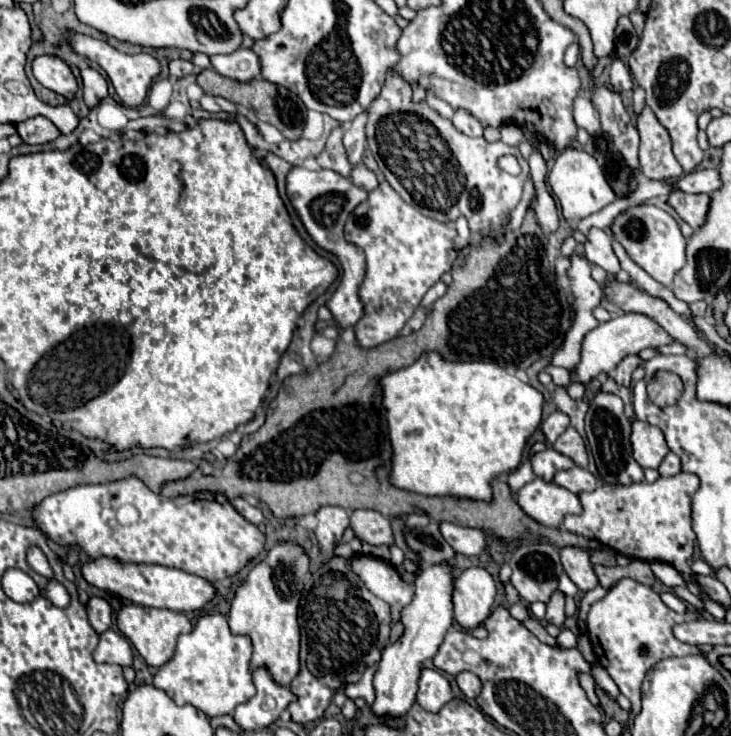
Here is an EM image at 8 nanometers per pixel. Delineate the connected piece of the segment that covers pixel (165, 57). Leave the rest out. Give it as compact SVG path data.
M145 48L145 52L149 52L151 56L155 56L163 68L161 76L167 78L167 62L173 58L183 58L183 60L191 60L191 52L189 50L179 50L179 48Z

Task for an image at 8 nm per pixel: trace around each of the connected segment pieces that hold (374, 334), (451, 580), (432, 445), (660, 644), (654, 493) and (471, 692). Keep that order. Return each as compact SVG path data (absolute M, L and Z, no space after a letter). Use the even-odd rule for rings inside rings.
M381 182L369 192L367 202L357 208L357 214L361 216L355 216L353 210L345 224L345 238L363 248L367 256L367 274L359 288L365 316L355 324L355 334L363 348L373 348L397 338L425 292L439 282L441 274L451 270L457 258L453 242L457 230L451 222L447 224L423 216L417 208L403 202L387 182Z
M439 562L439 564L431 564L431 566L425 566L421 568L421 572L417 574L415 578L415 596L413 600L403 608L401 612L401 622L405 626L405 632L403 636L395 642L395 644L389 644L381 656L381 662L379 662L379 668L377 668L377 674L375 674L375 702L373 702L373 712L375 714L389 714L389 716L405 716L407 710L413 706L415 702L415 694L417 694L417 684L419 684L419 674L421 674L421 668L423 668L423 662L433 658L439 650L439 646L443 644L443 638L445 638L445 632L451 628L453 624L453 590L455 590L455 576L453 576L453 570L455 566L449 564L449 562Z
M425 352L415 364L385 374L379 384L393 448L389 482L425 496L491 500L491 480L521 464L523 448L541 424L543 394L493 362L449 362L439 352Z
M631 578L619 580L603 600L591 606L587 616L587 632L593 644L593 652L601 662L601 666L615 680L621 694L625 694L631 700L633 704L631 710L635 714L641 710L641 682L645 678L645 672L653 664L671 656L699 654L695 646L683 644L673 636L673 624L695 620L699 616L701 614L693 608L689 608L685 614L673 612L661 602L657 592Z
M679 472L671 478L657 478L653 484L637 482L629 486L601 484L593 492L581 492L581 514L569 514L563 528L597 540L615 552L633 560L659 560L675 566L679 572L691 574L689 560L693 556L695 532L691 528L691 490L699 488L699 478Z
M461 672L457 674L457 686L467 698L475 698L481 692L481 682L473 672Z

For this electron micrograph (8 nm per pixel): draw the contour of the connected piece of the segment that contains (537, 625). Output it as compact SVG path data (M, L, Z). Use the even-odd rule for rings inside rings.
M529 616L527 620L525 620L525 628L529 630L529 632L533 632L541 642L545 642L545 644L551 644L551 646L555 646L557 642L555 642L555 638L553 636L549 636L547 632L545 632L545 628L543 628L543 624L537 620L537 618L533 618L533 616Z

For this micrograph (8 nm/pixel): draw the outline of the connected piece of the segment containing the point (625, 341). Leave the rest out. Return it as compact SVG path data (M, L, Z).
M623 314L617 318L611 318L609 322L599 324L595 330L591 330L581 344L581 360L579 364L569 372L571 374L571 382L581 382L581 384L589 384L593 378L597 378L599 374L611 374L617 364L629 356L629 354L637 354L643 348L655 348L661 344L671 344L671 336L649 316L645 314Z

